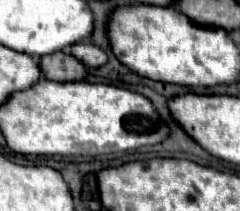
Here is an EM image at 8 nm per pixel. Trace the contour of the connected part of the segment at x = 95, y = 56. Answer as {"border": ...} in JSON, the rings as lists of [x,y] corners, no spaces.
{"border":[[[80,42],[78,46],[72,48],[72,54],[76,58],[80,58],[88,68],[100,68],[108,62],[108,56],[102,48],[98,48],[96,44],[92,42]]]}

